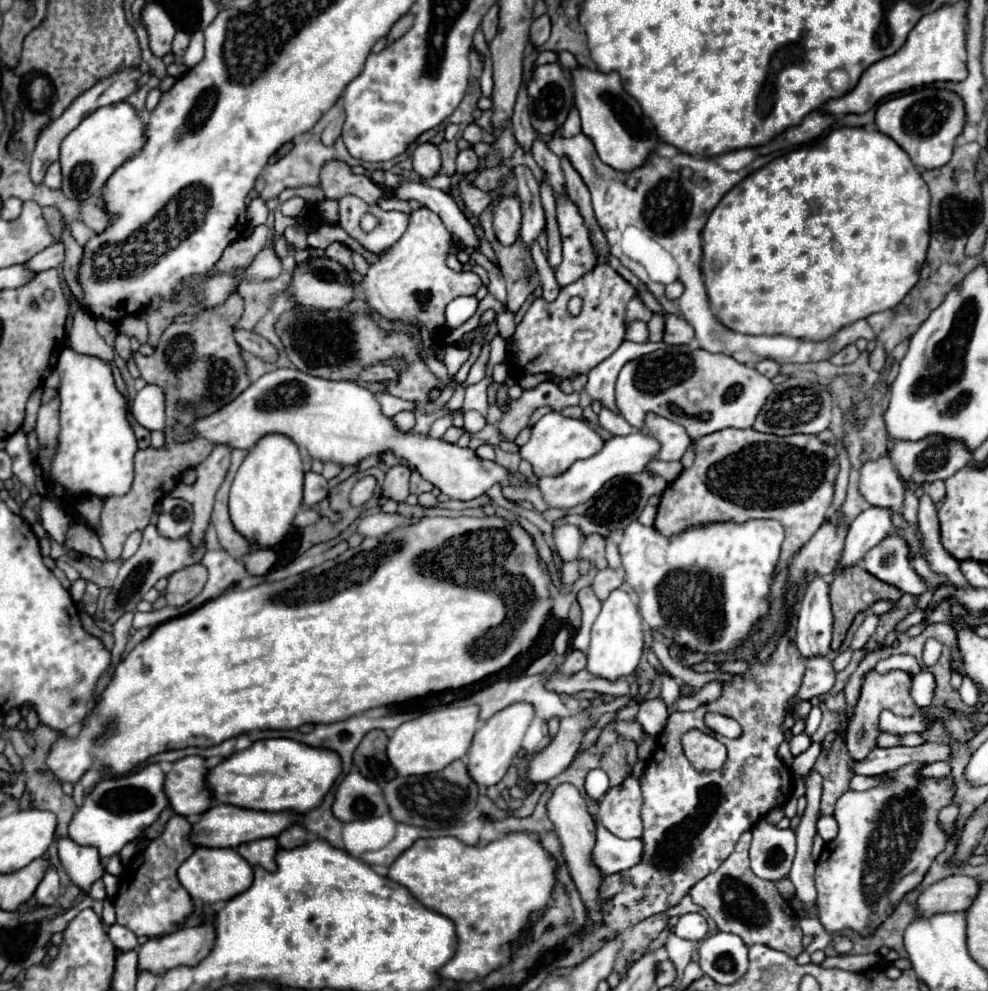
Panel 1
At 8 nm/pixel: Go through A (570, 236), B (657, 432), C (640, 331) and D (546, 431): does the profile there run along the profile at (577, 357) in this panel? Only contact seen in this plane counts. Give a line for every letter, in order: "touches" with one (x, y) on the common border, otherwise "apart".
A: touches (582, 276)
B: apart
C: touches (631, 321)
D: apart

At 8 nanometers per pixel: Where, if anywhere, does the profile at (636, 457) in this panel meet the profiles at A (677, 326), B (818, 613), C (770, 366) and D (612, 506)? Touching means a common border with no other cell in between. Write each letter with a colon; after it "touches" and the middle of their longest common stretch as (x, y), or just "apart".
A: apart
B: apart
C: apart
D: touches (604, 484)

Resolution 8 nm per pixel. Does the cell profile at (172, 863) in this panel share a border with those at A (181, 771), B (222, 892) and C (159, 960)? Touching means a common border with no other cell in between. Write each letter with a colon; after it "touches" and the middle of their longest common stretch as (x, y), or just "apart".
A: touches (183, 815)
B: touches (180, 881)
C: touches (166, 934)

